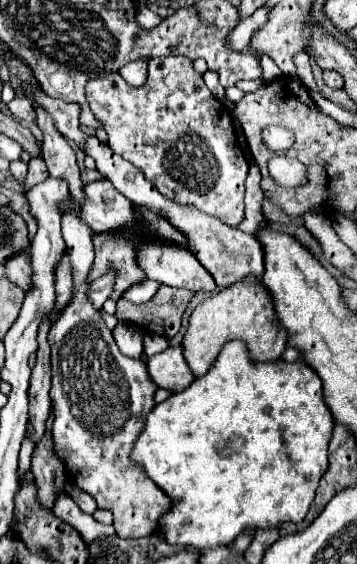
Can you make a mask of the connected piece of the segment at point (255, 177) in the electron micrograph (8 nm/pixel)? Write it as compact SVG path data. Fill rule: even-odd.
M251 159L251 167L249 167L249 177L247 177L247 193L245 193L245 219L239 225L241 231L245 233L253 233L261 219L263 219L263 191L261 191L261 173L257 163Z

